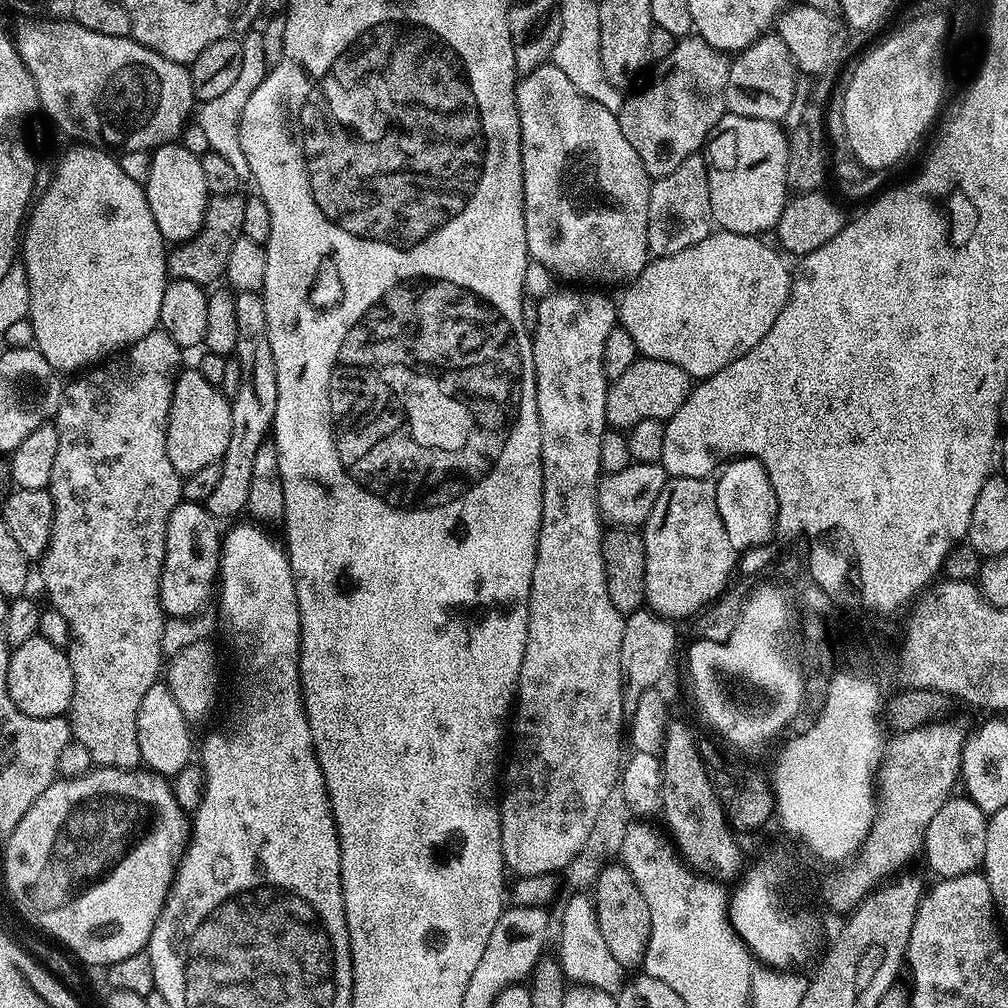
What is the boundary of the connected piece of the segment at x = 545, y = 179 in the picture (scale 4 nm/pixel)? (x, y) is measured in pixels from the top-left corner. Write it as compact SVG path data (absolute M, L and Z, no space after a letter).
M549 62L543 64L538 70L527 73L516 85L516 109L520 115L520 157L522 158L522 174L524 175L524 221L526 222L526 246L528 247L528 255L533 260L537 260L542 266L546 266L546 270L550 270L553 277L564 280L577 280L580 286L604 286L600 284L620 284L627 285L629 282L636 280L638 274L642 274L642 270L647 266L650 253L648 251L648 207L650 206L650 190L652 189L652 180L647 170L644 168L642 158L638 158L638 150L634 150L634 146L630 146L630 142L626 142L626 134L622 134L622 126L618 122L616 112L609 105L599 104L590 98L586 98L574 86L574 82L570 82L570 78L562 70L558 70L555 64Z

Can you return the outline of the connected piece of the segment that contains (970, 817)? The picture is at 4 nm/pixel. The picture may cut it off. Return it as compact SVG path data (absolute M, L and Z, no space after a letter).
M953 795L936 810L924 831L923 855L936 876L947 878L975 871L983 865L988 833L988 816L969 797Z

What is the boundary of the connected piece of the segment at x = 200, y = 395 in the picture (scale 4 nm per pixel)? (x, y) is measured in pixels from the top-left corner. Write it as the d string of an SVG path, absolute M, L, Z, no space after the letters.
M199 370L181 371L177 375L168 415L166 454L181 477L202 470L202 466L219 464L226 454L226 446L230 446L232 406L229 397L224 397L220 391L217 385L206 382Z

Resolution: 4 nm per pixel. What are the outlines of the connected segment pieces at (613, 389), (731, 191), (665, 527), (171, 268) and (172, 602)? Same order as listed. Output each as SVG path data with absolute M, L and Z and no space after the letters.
M638 358L618 379L608 385L607 423L616 430L633 428L643 420L662 420L667 422L676 413L678 406L688 397L694 387L693 377L670 362Z
M726 114L718 122L716 131L706 141L706 159L712 219L723 231L760 236L775 229L790 196L787 180L788 141L785 129L770 120Z
M702 476L669 479L642 525L642 535L646 554L644 598L657 616L680 622L683 616L695 617L725 594L738 551L730 544L719 516L715 479Z
M240 194L213 195L209 199L200 233L193 240L185 240L183 244L173 247L167 253L168 271L175 279L189 280L201 286L212 286L219 281L216 279L224 276L226 262L230 262L230 250L234 247L234 242L238 242L238 238L244 235L242 230L242 217L246 210L244 201L245 197Z
M181 502L174 506L166 530L164 565L160 575L160 601L169 617L192 617L211 596L220 574L222 528L215 516L200 502Z

